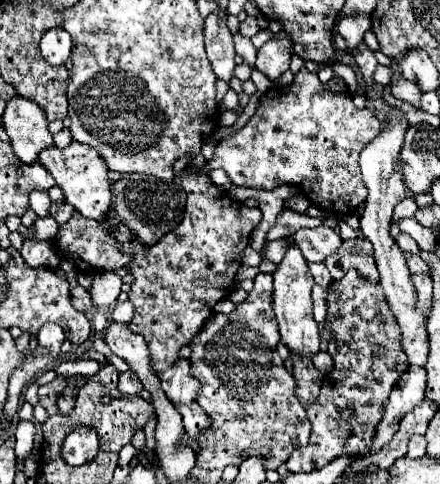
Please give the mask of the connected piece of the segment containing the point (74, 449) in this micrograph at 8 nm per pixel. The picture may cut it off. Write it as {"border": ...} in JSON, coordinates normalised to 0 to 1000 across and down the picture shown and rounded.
{"border":[[[175,884],[143,913],[143,946],[161,963],[184,963],[220,938],[220,893],[211,884]]]}

